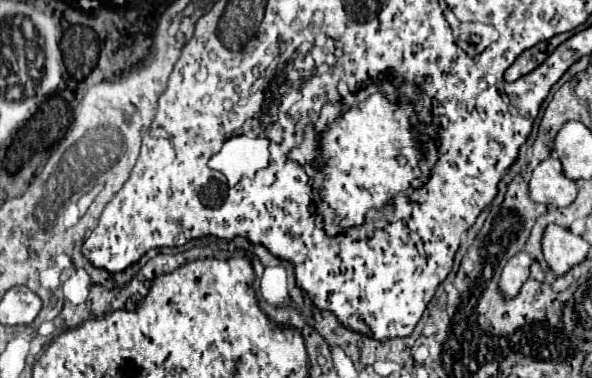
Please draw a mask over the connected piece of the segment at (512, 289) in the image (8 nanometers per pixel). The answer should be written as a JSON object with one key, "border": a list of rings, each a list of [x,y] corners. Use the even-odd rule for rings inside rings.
{"border":[[[519,252],[515,254],[503,268],[503,274],[499,278],[499,290],[501,294],[511,300],[519,294],[521,286],[525,284],[525,280],[529,278],[529,266],[531,266],[531,256],[527,252]]]}

